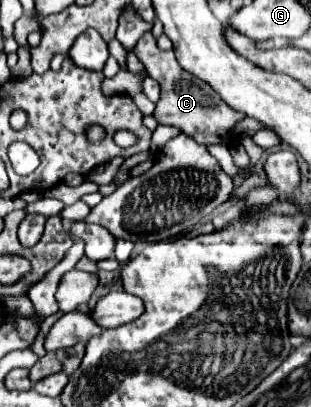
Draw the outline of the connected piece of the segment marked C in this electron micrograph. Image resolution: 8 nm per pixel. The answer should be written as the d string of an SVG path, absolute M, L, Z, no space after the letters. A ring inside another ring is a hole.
M146 33L132 51L140 59L140 63L146 67L148 75L160 83L162 95L160 95L160 101L156 103L156 111L154 111L154 117L158 119L160 125L180 127L186 135L190 135L200 145L226 145L226 147L234 145L234 139L232 139L234 127L236 127L236 123L240 123L246 117L244 113L236 113L234 109L228 109L228 105L222 101L222 97L208 83L204 83L198 77L192 77L192 73L184 71L178 65L174 51L158 49L152 33Z

